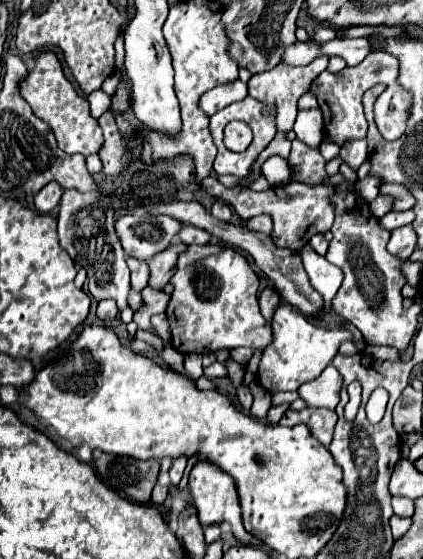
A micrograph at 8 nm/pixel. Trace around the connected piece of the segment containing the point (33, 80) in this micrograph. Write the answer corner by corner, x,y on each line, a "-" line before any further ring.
53,51
37,53
35,67
19,83
19,93
31,105
33,113
51,127
51,131
53,131
53,135
59,143
59,149
63,149
69,155
71,153
81,153
85,157
99,151
99,147
103,145
101,127
91,117
89,101
85,97
77,95
75,87
71,85
71,81
63,73
59,57

